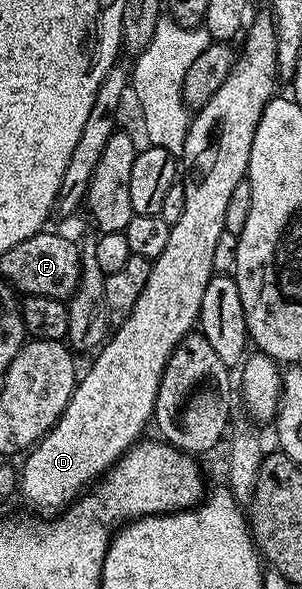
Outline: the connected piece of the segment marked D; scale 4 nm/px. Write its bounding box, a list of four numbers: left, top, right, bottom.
[17,16,277,515]

